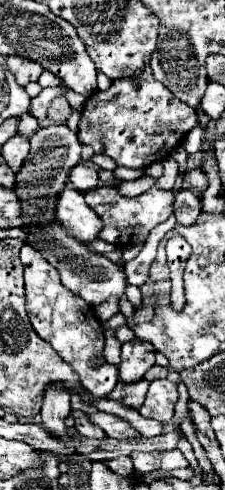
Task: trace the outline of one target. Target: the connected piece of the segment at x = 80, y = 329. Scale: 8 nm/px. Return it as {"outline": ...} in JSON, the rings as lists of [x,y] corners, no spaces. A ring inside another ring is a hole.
{"outline":[[[30,244],[22,246],[20,260],[24,264],[26,312],[32,328],[42,340],[52,344],[52,348],[66,364],[72,366],[72,370],[80,376],[80,384],[94,398],[108,396],[118,382],[118,368],[114,364],[108,364],[104,358],[104,328],[100,326],[94,308],[86,304],[80,296],[64,288],[58,270],[46,258],[42,258],[42,254],[38,254]]]}

